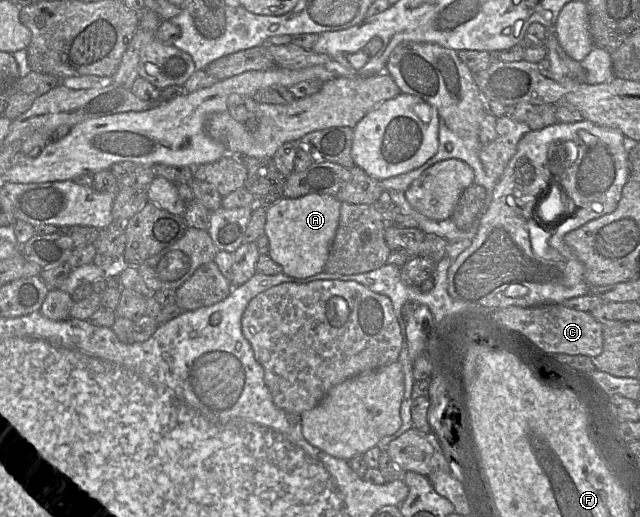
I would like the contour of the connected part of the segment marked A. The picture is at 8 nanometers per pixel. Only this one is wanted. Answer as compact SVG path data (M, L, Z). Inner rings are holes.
M308 194L298 198L283 197L266 210L264 235L269 240L269 256L282 267L282 273L305 278L324 271L340 220L341 202L332 195Z

